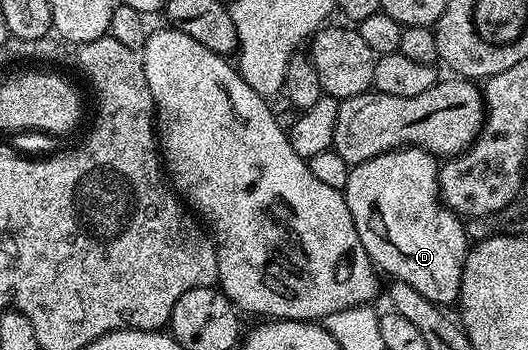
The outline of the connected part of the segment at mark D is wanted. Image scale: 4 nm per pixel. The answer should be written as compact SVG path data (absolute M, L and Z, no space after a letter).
M410 147L372 157L368 161L351 166L344 194L348 209L352 213L352 221L354 222L356 233L360 237L360 241L364 245L371 263L374 264L379 272L385 273L387 271L388 274L394 275L390 277L393 277L399 283L410 283L412 289L416 289L421 295L428 297L428 301L433 303L447 305L446 303L453 304L457 300L458 285L462 281L462 266L466 264L468 242L466 243L466 231L462 228L463 220L455 215L446 203L443 202L443 197L440 194L440 167L436 162L435 156L427 154L426 151L419 150L418 147Z

